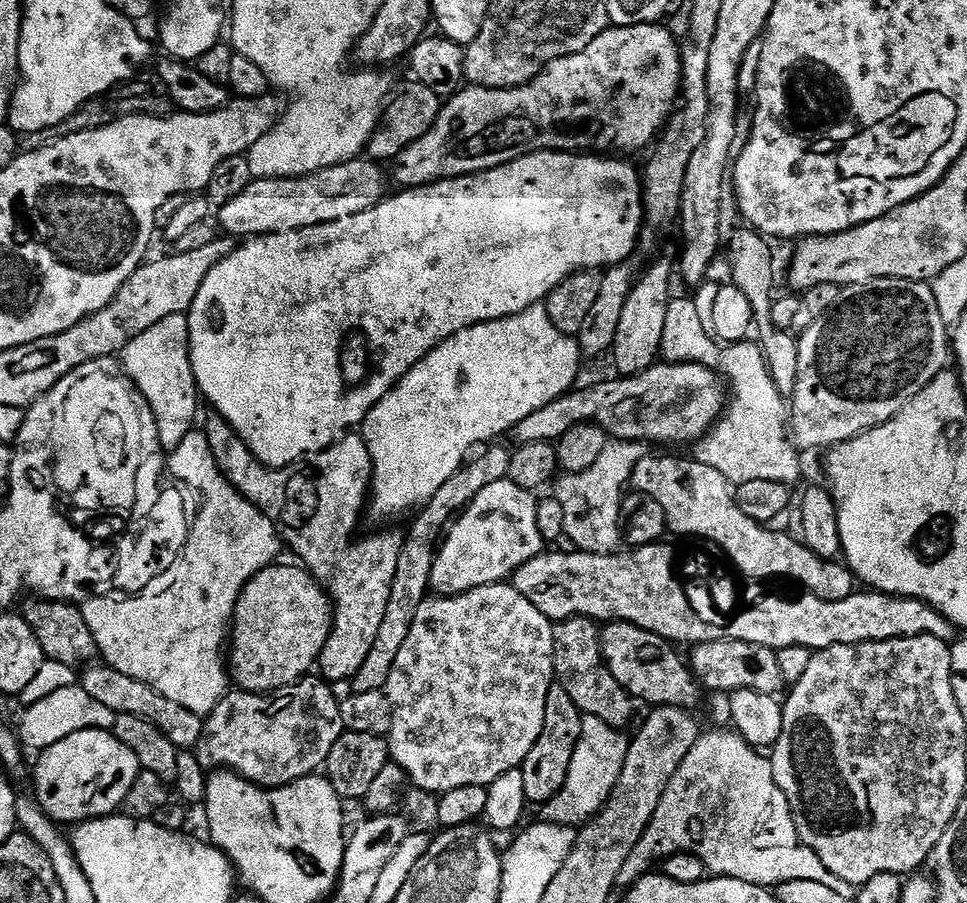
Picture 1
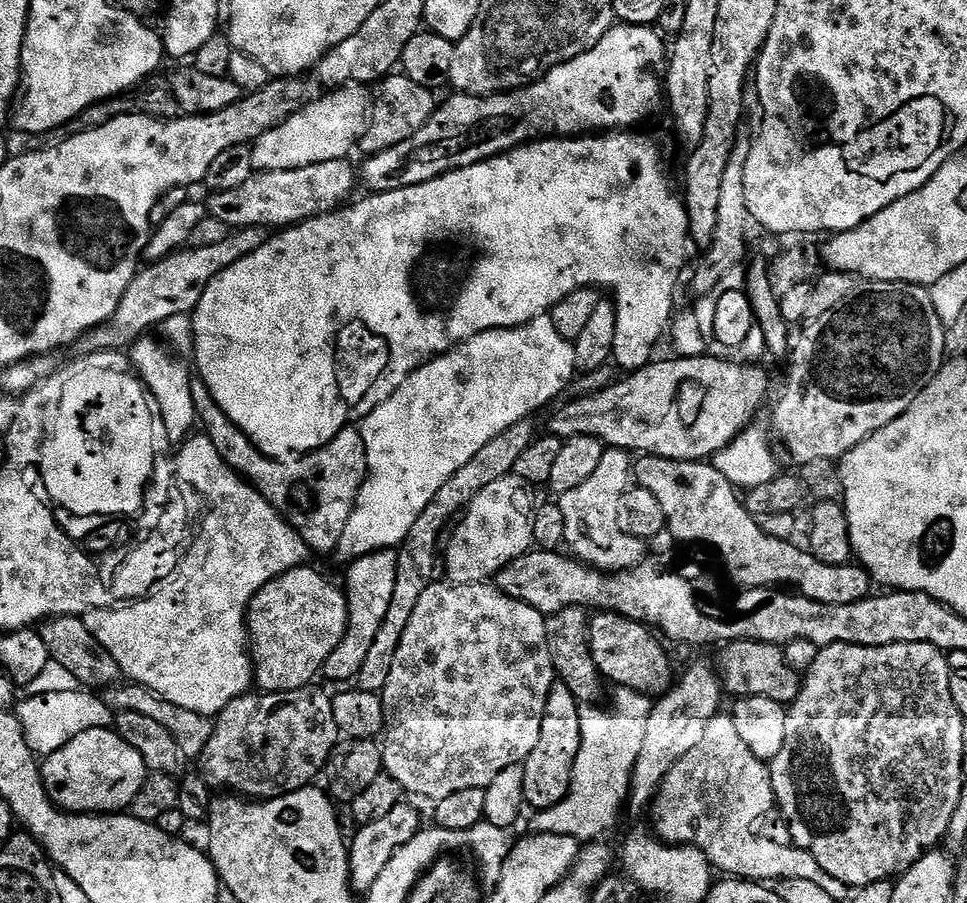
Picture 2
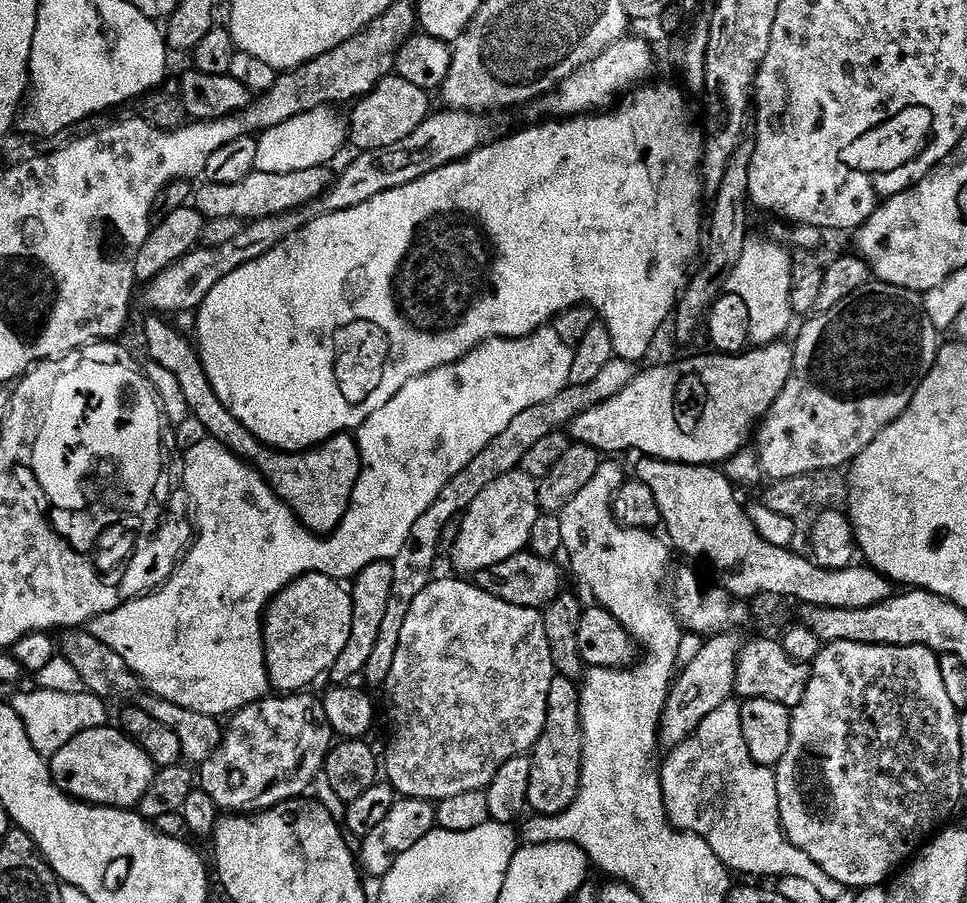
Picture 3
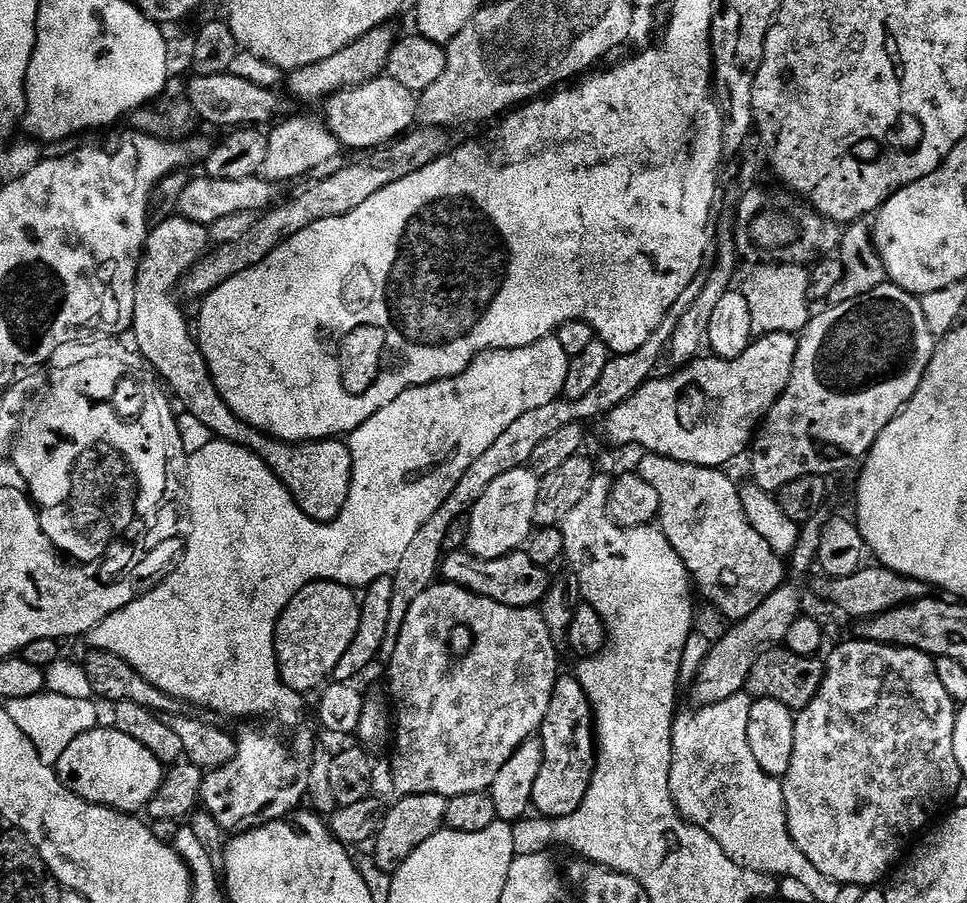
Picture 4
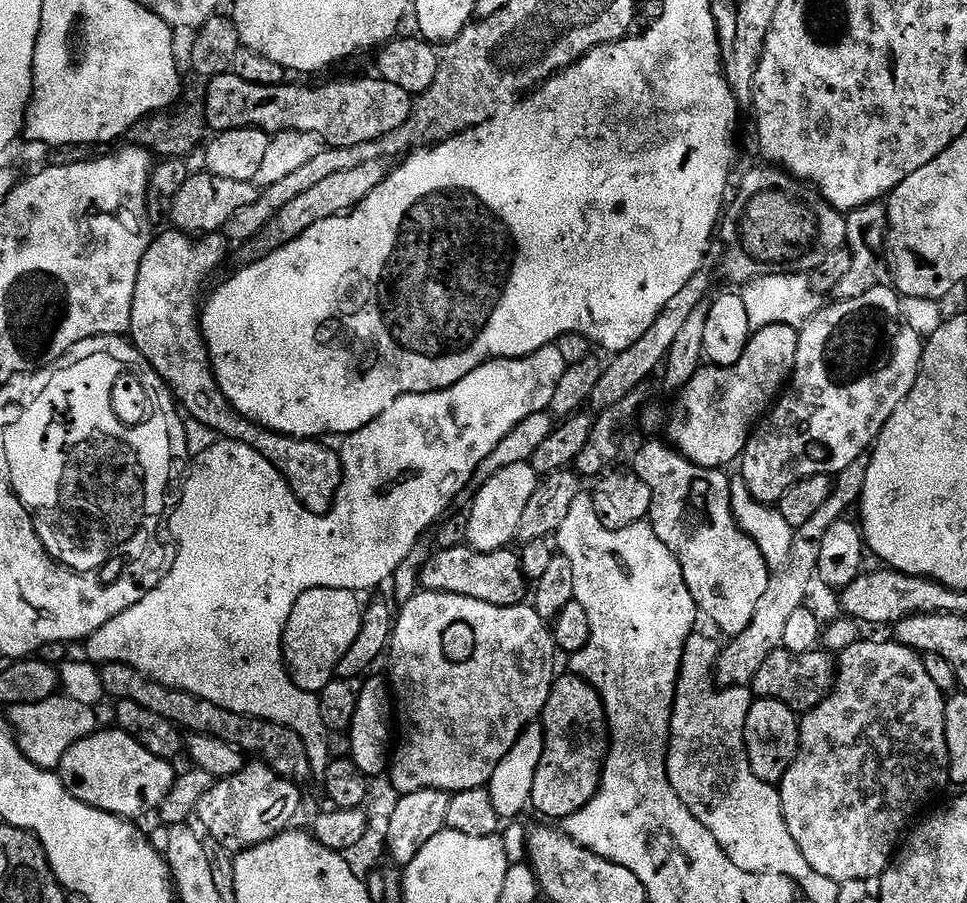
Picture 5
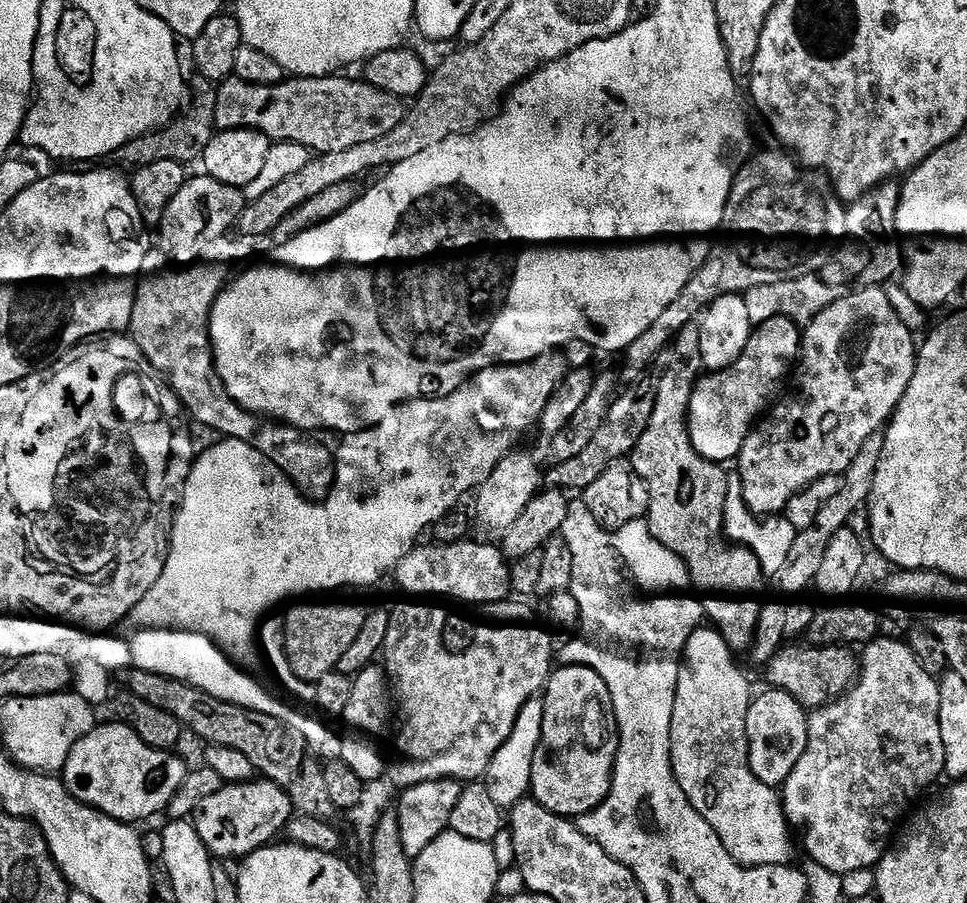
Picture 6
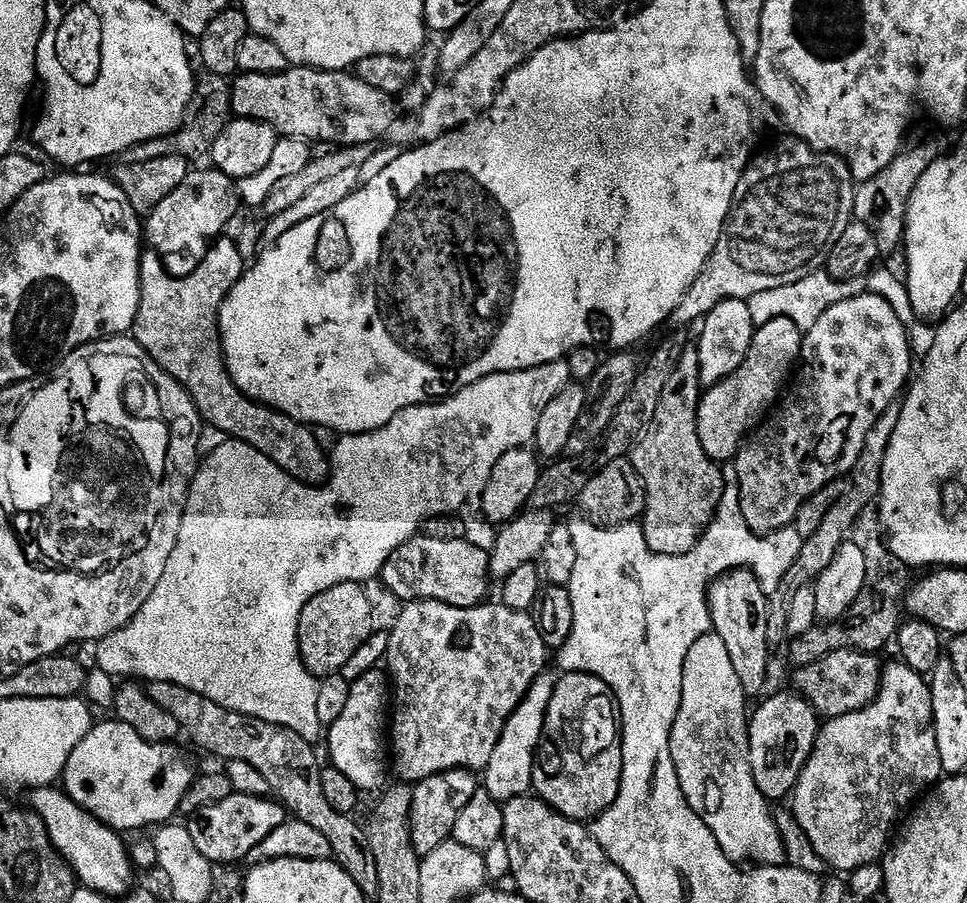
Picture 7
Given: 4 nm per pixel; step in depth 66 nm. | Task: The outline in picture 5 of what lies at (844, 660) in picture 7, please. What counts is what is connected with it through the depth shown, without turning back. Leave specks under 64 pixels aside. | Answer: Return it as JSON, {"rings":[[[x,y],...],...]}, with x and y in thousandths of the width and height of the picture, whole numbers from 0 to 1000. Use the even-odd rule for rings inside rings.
{"rings":[[[807,717],[788,733],[788,742],[780,746],[776,759],[779,772],[788,775],[804,775],[824,791],[842,786],[860,766],[865,755],[865,731],[855,721],[845,720],[834,724],[821,724]]]}

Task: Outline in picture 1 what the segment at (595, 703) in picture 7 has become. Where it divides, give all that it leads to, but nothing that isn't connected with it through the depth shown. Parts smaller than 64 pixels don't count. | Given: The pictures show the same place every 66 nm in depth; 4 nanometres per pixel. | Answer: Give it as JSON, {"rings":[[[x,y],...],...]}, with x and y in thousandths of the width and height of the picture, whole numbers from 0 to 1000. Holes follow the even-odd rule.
{"rings":[[[572,756],[569,769],[565,769],[565,800],[560,800],[560,813],[538,850],[547,891],[563,890],[581,875],[589,853],[589,839],[594,839],[594,826],[598,826],[598,817],[602,813],[603,798],[604,793],[598,782],[594,782],[589,769],[585,769],[581,759]]]}

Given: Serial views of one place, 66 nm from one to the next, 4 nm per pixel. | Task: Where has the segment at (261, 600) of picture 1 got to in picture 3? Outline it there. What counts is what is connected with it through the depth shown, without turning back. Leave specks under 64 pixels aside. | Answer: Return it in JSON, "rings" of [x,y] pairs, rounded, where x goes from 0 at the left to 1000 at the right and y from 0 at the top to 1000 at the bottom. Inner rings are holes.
{"rings":[[[322,633],[312,640],[308,640],[300,649],[296,649],[286,658],[283,663],[277,669],[277,676],[273,679],[273,732],[277,739],[277,755],[278,759],[286,767],[290,769],[310,769],[319,762],[331,748],[342,745],[345,733],[350,733],[350,724],[354,724],[354,720],[358,720],[358,711],[362,711],[362,698],[366,689],[366,671],[364,670],[364,657],[353,643],[342,642],[337,636],[329,636]]]}

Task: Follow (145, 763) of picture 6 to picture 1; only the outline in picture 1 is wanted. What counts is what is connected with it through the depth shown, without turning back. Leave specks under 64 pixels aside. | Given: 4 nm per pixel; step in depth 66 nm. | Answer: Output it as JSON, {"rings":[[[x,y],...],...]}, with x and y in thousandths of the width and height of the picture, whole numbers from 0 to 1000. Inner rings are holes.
{"rings":[[[107,806],[81,808],[81,813],[72,813],[72,817],[64,817],[64,822],[44,829],[40,837],[33,859],[40,898],[62,915],[78,915],[88,908],[117,903],[147,854],[139,831]]]}

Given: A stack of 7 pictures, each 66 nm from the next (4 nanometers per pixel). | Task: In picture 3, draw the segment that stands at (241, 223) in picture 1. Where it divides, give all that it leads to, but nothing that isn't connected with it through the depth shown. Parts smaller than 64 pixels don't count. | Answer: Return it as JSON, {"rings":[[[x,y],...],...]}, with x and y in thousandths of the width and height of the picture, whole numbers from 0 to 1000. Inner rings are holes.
{"rings":[[[336,184],[333,186],[322,186],[321,188],[308,188],[307,190],[293,190],[292,193],[279,193],[278,190],[261,190],[254,197],[250,197],[250,202],[242,202],[241,204],[217,204],[214,202],[208,203],[208,208],[204,207],[201,213],[201,229],[211,238],[212,241],[220,244],[221,241],[243,241],[249,246],[257,244],[266,244],[267,241],[279,241],[286,239],[293,235],[303,235],[306,230],[315,230],[317,226],[330,221],[331,216],[343,205],[345,198],[345,190],[342,190],[342,185]]]}

